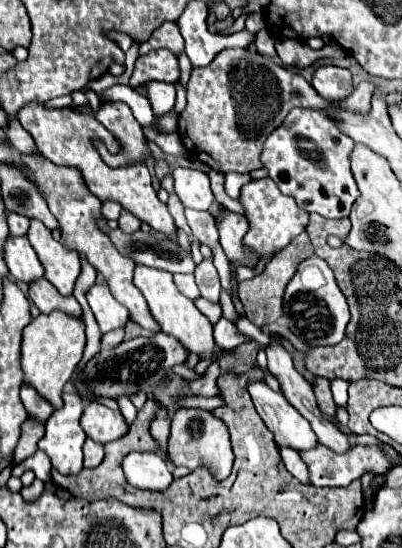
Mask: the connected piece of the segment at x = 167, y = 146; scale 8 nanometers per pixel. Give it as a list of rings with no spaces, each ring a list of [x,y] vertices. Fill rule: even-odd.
[[[143,127],[146,138],[155,142],[163,152],[173,156],[186,156],[187,150],[180,140],[180,135],[175,132],[172,134],[160,134],[153,128]]]

